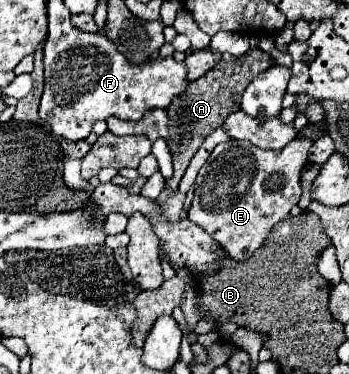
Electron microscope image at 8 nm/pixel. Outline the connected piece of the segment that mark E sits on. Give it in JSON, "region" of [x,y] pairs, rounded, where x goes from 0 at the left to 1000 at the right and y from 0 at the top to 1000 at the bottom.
{"region":[[[845,369],[805,401],[748,401],[702,374],[656,374],[622,385],[605,406],[599,428],[570,455],[559,481],[559,524],[542,556],[542,588],[576,604],[610,642],[633,652],[673,695],[708,695],[765,636],[782,599],[794,599],[828,561],[857,540],[862,503],[857,503],[857,460],[880,439],[880,412],[891,396],[891,374]]]}

